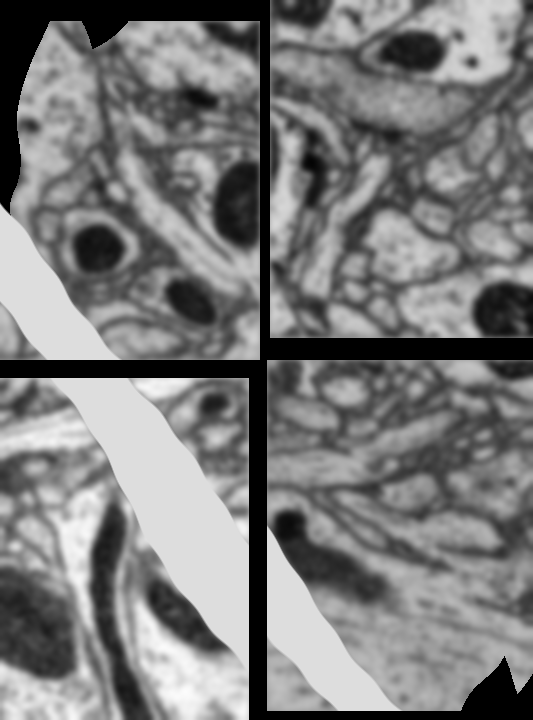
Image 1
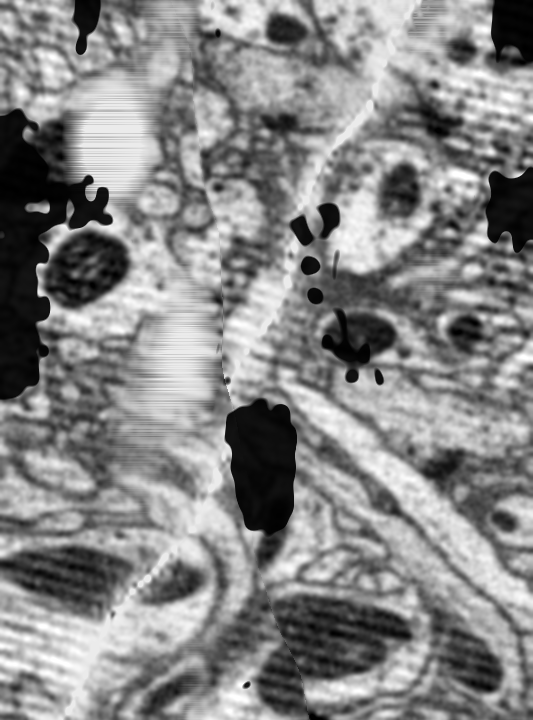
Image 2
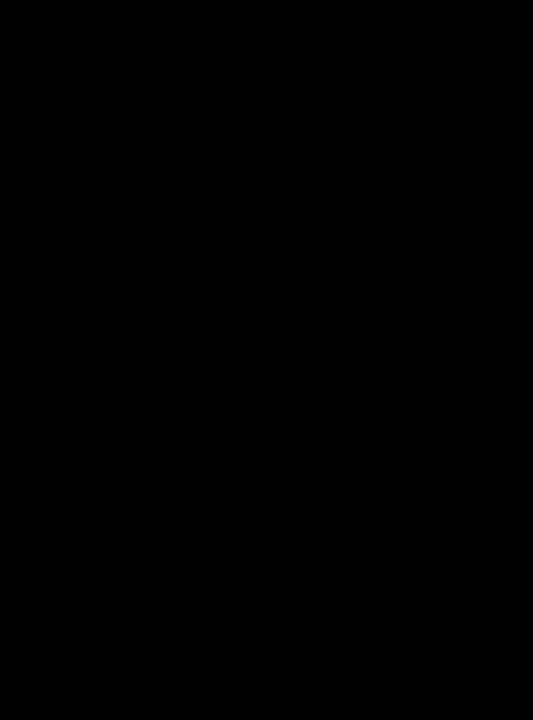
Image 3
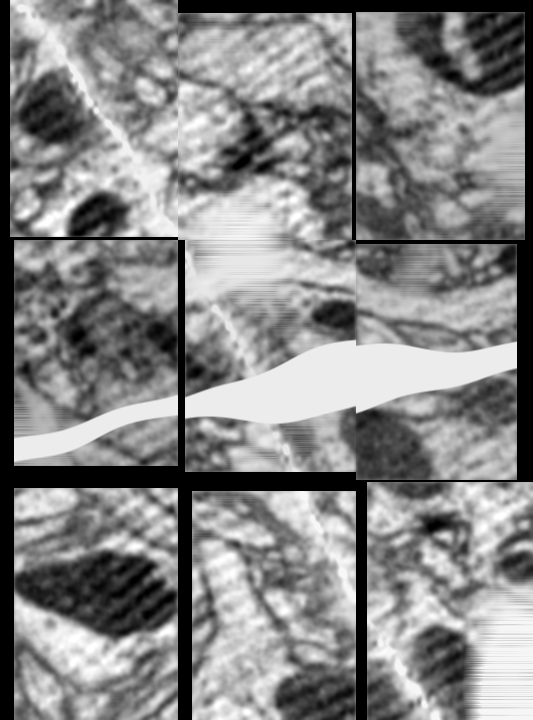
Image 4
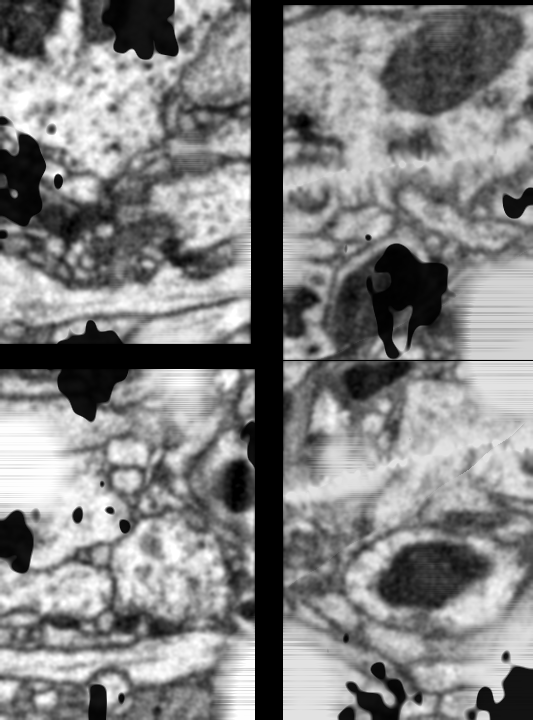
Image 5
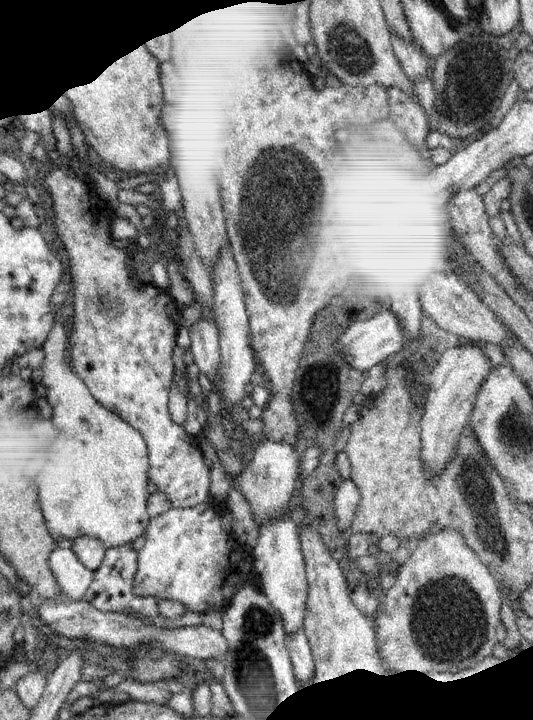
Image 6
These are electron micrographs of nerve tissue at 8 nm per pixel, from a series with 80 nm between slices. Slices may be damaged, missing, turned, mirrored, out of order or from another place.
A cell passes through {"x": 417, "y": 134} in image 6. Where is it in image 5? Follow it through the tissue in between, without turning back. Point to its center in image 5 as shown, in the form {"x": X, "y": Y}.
{"x": 370, "y": 224}

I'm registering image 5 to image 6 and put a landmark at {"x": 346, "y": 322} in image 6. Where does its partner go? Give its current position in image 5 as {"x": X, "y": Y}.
{"x": 305, "y": 435}

